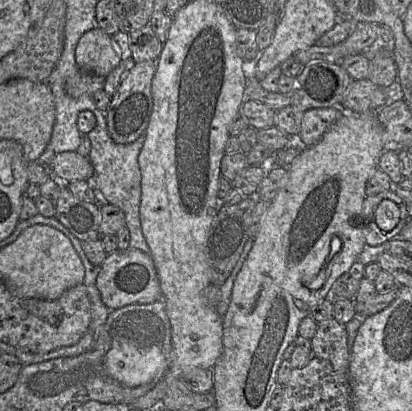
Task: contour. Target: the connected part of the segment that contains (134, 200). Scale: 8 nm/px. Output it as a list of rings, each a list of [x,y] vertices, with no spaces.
[[[94,100],[93,105],[94,110],[92,110],[92,113],[95,115],[96,125],[86,134],[91,142],[91,151],[88,158],[93,166],[93,175],[87,181],[93,185],[97,204],[113,204],[124,212],[126,227],[130,232],[129,246],[150,254],[150,248],[142,233],[139,215],[141,171],[138,164],[138,156],[145,142],[145,133],[143,132],[132,143],[115,143],[107,130],[105,112],[97,108]]]

